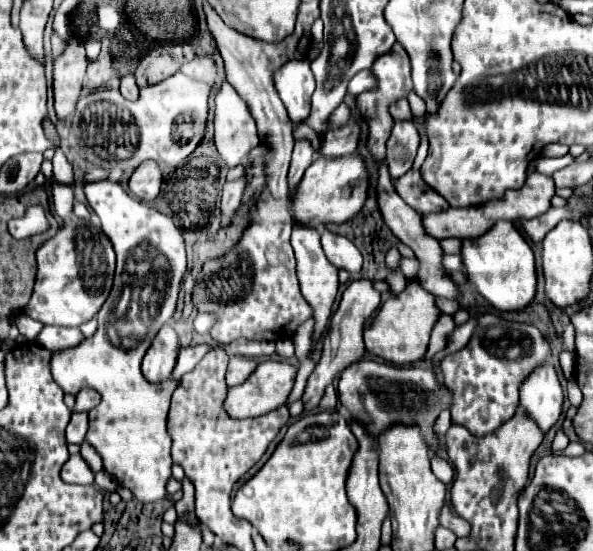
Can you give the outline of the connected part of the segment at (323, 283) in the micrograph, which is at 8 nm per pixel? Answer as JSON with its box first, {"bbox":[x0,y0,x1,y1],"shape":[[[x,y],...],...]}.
{"bbox":[291,222,337,342],"shape":[[[293,222],[293,236],[291,236],[291,246],[295,250],[295,258],[297,258],[297,276],[299,276],[299,282],[301,282],[301,290],[303,290],[303,296],[307,298],[307,302],[313,306],[313,318],[317,320],[315,324],[315,336],[313,336],[313,342],[317,342],[321,338],[321,332],[325,332],[325,326],[327,326],[327,320],[331,316],[331,304],[337,296],[337,270],[335,266],[331,266],[327,262],[327,256],[323,252],[323,246],[321,246],[321,232],[315,230],[315,228],[307,228],[307,226],[301,226],[299,222]]]}

